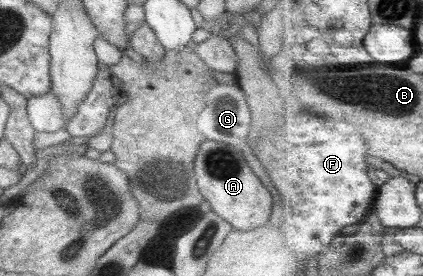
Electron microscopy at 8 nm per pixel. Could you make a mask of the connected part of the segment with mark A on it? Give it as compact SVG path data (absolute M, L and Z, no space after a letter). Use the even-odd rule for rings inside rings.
M204 140L195 155L193 173L195 173L196 188L209 203L210 211L230 223L233 229L247 231L267 224L273 207L273 194L260 182L254 171L247 167L243 157L243 153L239 153L231 145Z

